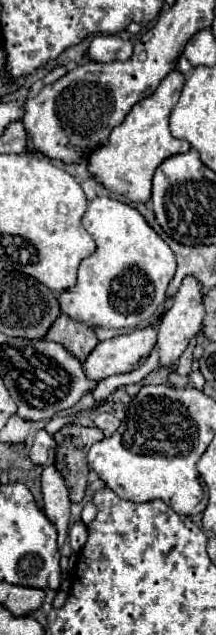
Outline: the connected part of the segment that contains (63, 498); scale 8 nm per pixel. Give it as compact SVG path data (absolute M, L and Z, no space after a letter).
M47 465L43 467L43 475L41 475L41 491L43 491L43 499L45 499L45 515L49 517L49 521L57 527L59 533L59 547L65 541L67 529L69 529L69 491L67 485L61 477L61 473L53 467Z

